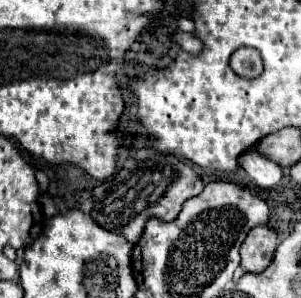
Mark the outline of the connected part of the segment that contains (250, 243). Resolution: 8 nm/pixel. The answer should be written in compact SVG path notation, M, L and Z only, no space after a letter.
M256 226L254 230L250 230L240 248L242 270L254 274L262 272L270 264L274 250L276 250L276 230L272 226Z

